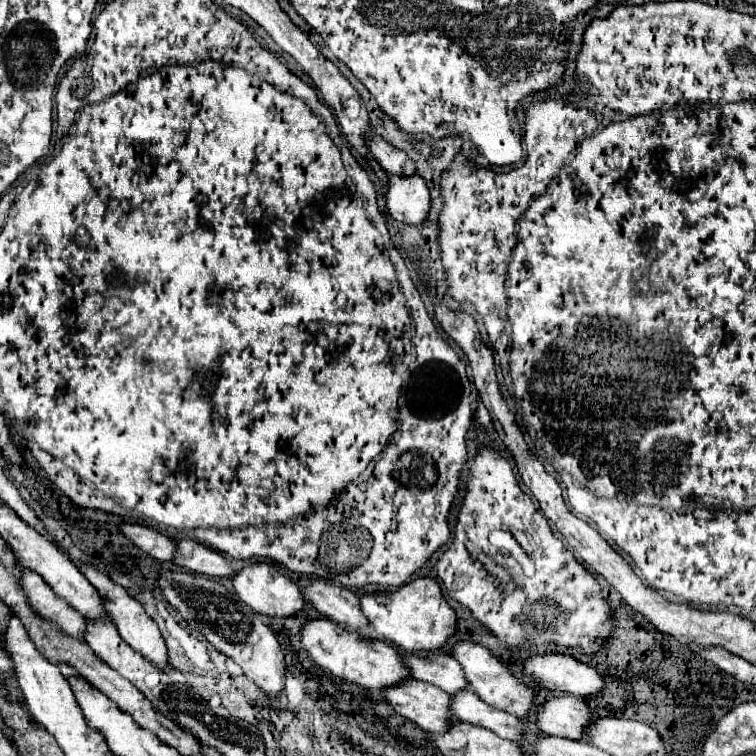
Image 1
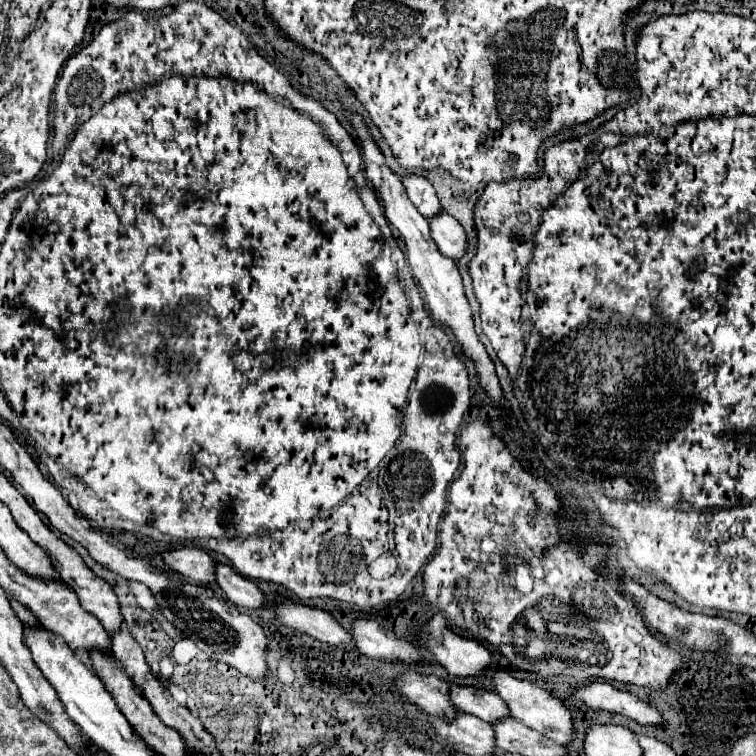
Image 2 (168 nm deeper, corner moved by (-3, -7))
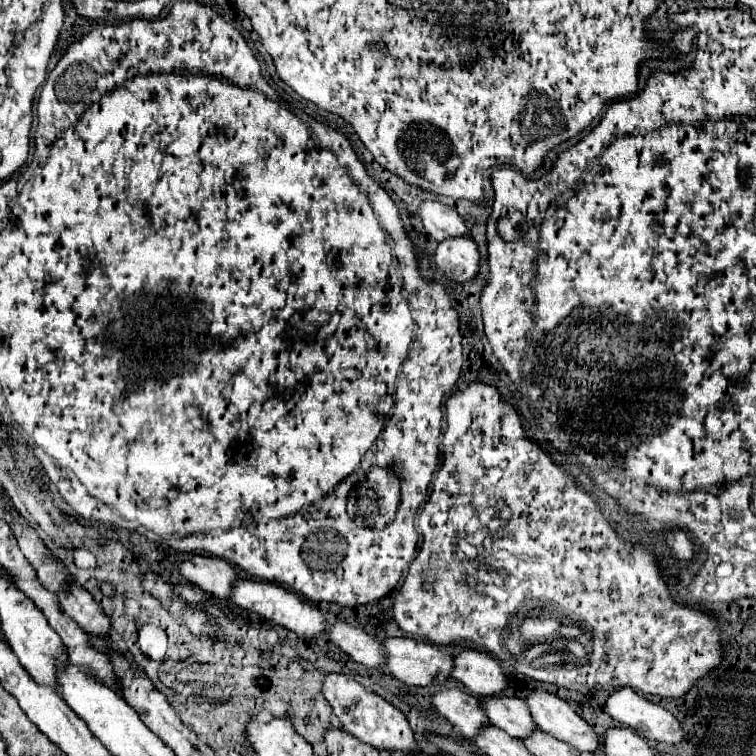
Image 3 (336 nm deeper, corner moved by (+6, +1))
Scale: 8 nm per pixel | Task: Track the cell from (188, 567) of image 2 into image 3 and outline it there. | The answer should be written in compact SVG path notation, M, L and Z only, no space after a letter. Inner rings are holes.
M191 557L181 563L181 575L193 585L201 587L205 593L229 601L231 585L239 581L239 573L227 561L217 557Z

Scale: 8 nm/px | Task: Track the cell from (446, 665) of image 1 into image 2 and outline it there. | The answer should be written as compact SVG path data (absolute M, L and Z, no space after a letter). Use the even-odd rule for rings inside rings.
M452 683L448 689L448 695L450 695L450 701L454 707L468 711L484 721L494 723L494 721L510 715L506 703L494 691Z

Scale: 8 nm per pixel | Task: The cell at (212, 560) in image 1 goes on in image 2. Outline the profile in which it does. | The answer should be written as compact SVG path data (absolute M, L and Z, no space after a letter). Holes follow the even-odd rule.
M216 563L216 585L224 591L228 601L238 605L240 609L258 609L266 603L266 597L258 589L258 585L236 573L230 565Z

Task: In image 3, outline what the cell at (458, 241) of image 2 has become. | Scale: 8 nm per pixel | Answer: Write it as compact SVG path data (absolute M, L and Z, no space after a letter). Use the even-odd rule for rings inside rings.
M449 237L437 245L435 261L439 269L457 283L473 281L479 273L479 249L469 237Z

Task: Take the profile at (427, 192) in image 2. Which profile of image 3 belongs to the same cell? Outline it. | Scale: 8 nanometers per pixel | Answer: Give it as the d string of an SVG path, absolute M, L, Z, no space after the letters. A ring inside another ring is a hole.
M425 201L421 205L419 213L421 213L427 233L435 241L443 241L447 237L469 237L469 229L467 229L465 221L457 215L457 211L453 211L447 205L441 205L435 201Z

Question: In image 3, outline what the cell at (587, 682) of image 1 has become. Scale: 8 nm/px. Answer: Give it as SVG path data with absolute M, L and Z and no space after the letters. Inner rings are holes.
M619 689L607 699L609 715L623 727L633 729L649 741L677 745L685 733L681 723L661 705L647 701L633 689Z

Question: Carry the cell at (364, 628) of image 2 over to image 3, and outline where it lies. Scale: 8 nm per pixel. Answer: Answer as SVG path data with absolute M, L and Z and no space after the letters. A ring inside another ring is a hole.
M395 637L383 641L387 651L387 671L411 687L427 687L437 675L449 677L453 657L443 649L411 639Z

